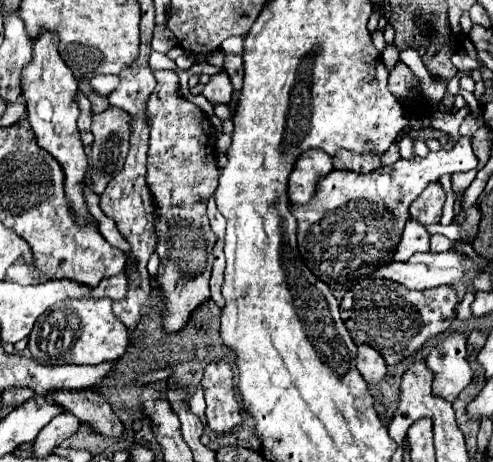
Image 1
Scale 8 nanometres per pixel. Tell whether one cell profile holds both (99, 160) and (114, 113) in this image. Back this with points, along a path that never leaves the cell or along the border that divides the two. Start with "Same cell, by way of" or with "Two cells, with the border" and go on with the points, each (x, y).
Same cell, by way of (102, 144)

